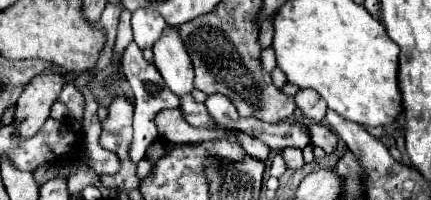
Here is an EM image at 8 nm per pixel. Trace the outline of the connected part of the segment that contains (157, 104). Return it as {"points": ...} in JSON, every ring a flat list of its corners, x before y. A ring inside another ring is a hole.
{"points":[[134,41,124,51,122,69,124,69,124,75,126,75,132,91,134,91,136,111,134,111,134,139,132,139,132,145,130,145,130,157,132,157,134,163,138,163,146,155,148,145,158,139,158,129,156,129,154,117,160,111,164,111,164,109,178,109,180,107,180,97,168,89,168,85,164,83,160,71,156,69,156,65,154,63,148,63,142,57,142,49]]}

